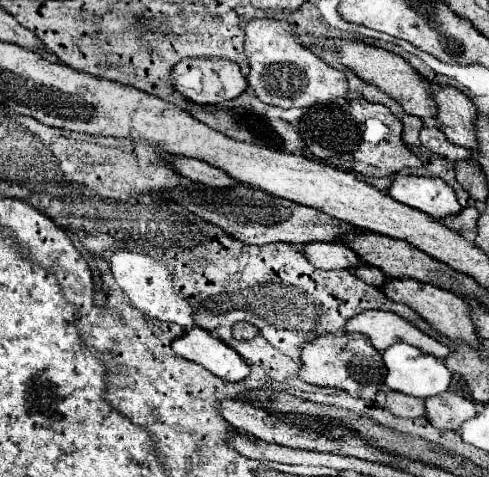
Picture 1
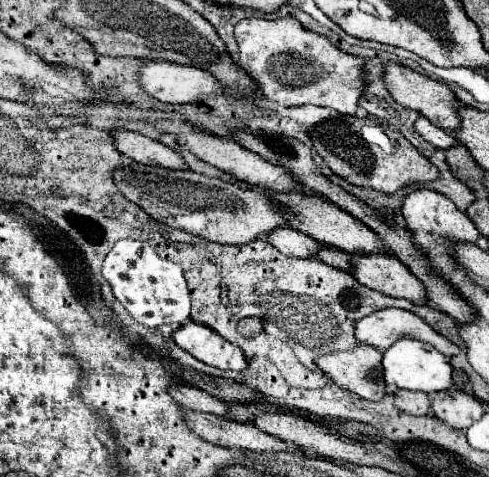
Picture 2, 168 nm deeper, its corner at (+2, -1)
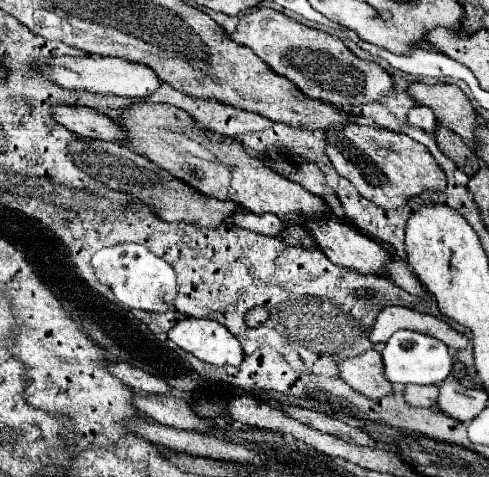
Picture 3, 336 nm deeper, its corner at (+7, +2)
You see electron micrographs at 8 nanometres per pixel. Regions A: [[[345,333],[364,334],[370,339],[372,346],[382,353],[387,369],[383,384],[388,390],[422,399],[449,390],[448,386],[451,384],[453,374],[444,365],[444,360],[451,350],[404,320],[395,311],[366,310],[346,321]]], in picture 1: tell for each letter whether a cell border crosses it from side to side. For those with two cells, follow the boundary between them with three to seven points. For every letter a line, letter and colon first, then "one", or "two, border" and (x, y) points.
A: two, border (383, 353), (390, 345), (400, 340), (443, 361)

